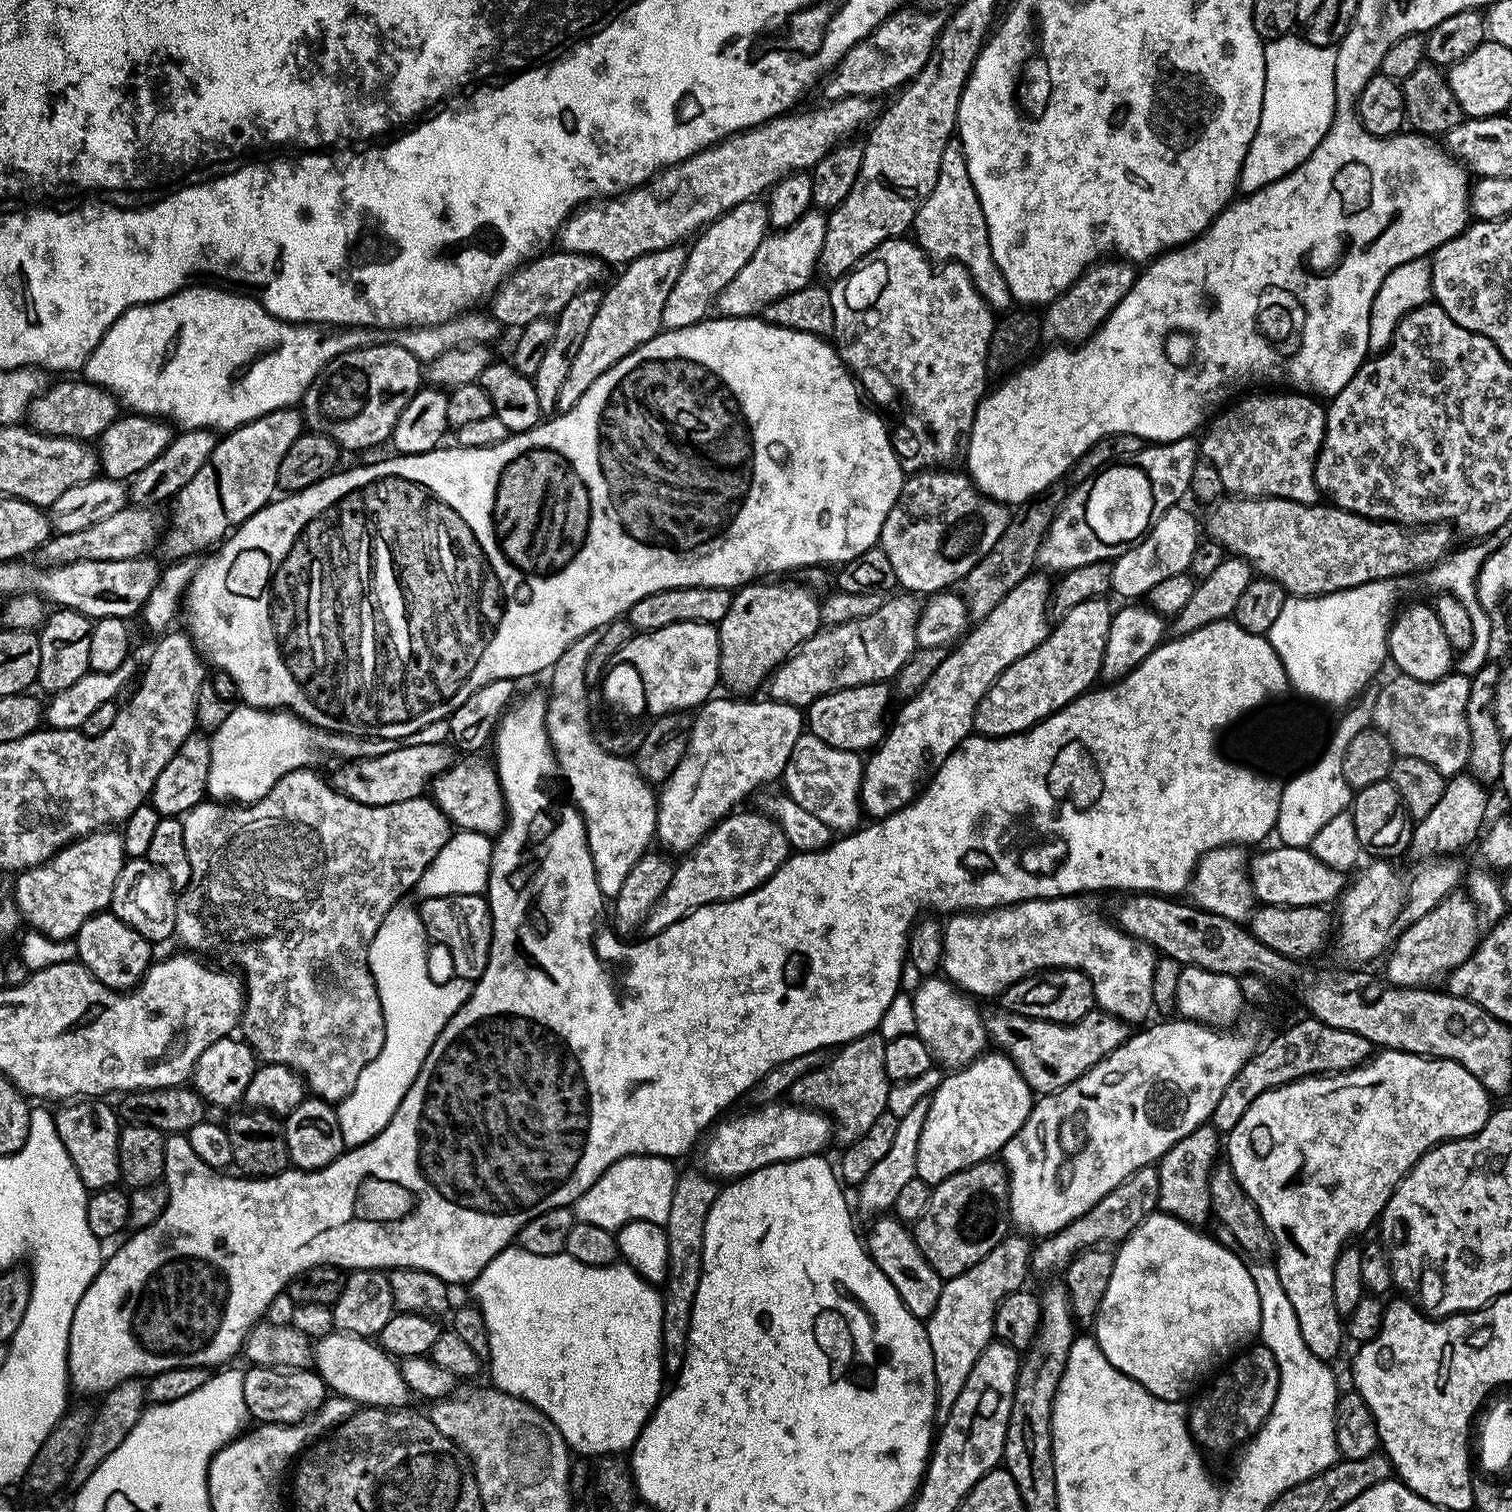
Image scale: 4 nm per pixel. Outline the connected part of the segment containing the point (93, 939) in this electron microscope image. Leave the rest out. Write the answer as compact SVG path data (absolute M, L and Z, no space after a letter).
M110 910L91 916L86 922L82 922L82 930L74 938L79 963L87 968L88 972L98 978L108 988L124 994L140 983L140 977L148 971L153 963L153 945L138 930L126 926L122 918L118 918Z

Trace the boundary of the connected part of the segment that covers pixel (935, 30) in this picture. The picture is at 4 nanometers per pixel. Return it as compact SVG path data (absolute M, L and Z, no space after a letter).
M902 8L892 13L843 56L821 87L825 101L841 100L846 96L876 98L878 94L903 87L925 68L944 29L945 13L940 10L905 10Z

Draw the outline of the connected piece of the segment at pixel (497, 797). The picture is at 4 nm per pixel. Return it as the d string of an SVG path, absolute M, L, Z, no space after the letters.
M468 754L465 755L463 758L464 760L457 759L455 762L447 768L446 771L443 772L441 776L437 776L435 780L432 781L430 785L430 796L431 799L435 800L436 805L440 807L440 809L443 810L443 812L446 814L446 818L449 822L451 822L459 831L461 832L477 832L478 834L482 834L483 836L489 837L489 838L495 838L500 835L500 831L504 828L505 823L508 818L508 810L504 806L504 791L502 790L502 786L500 785L500 779L496 776L496 769L493 767L491 763L488 764L486 761L484 761L485 757L480 754Z

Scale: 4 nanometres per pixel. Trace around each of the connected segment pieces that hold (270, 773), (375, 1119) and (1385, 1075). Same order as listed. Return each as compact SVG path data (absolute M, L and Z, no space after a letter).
M233 707L232 713L216 728L210 736L210 778L207 795L217 802L235 802L252 804L260 800L288 772L299 768L312 768L312 760L324 760L333 756L336 762L374 758L380 754L390 754L393 741L380 740L377 736L347 736L341 732L327 732L325 728L315 728L301 716L287 710L269 710L266 708Z
M397 906L388 911L370 942L368 965L384 1015L384 1041L378 1058L358 1074L358 1086L335 1105L338 1130L342 1130L345 1149L370 1142L370 1138L394 1118L406 1090L410 1090L418 1078L418 1070L422 1070L430 1046L434 1046L446 1022L454 1018L472 992L473 981L451 978L445 984L439 984L428 977L430 937L424 931L419 911L415 907L404 907Z
M1380 1050L1367 1062L1358 1068L1351 1068L1348 1072L1334 1072L1322 1076L1304 1076L1300 1080L1292 1080L1289 1084L1283 1084L1277 1088L1266 1090L1238 1118L1238 1126L1234 1126L1232 1132L1226 1136L1226 1163L1232 1169L1232 1173L1238 1178L1242 1190L1250 1194L1254 1206L1262 1214L1266 1226L1270 1230L1274 1241L1274 1263L1278 1278L1282 1278L1282 1290L1286 1290L1286 1298L1290 1298L1290 1306L1294 1306L1294 1314L1298 1314L1298 1330L1302 1330L1302 1338L1310 1349L1310 1354L1317 1356L1319 1360L1335 1361L1334 1358L1340 1352L1340 1347L1346 1344L1346 1328L1342 1323L1342 1317L1334 1306L1334 1262L1338 1254L1349 1243L1351 1236L1364 1232L1368 1227L1377 1223L1378 1217L1384 1211L1386 1202L1394 1194L1394 1190L1400 1184L1400 1179L1424 1157L1425 1152L1445 1140L1461 1140L1463 1136L1478 1134L1486 1126L1489 1116L1494 1111L1491 1104L1490 1093L1458 1062L1453 1060L1434 1060L1431 1058L1417 1058L1409 1052L1394 1052Z

